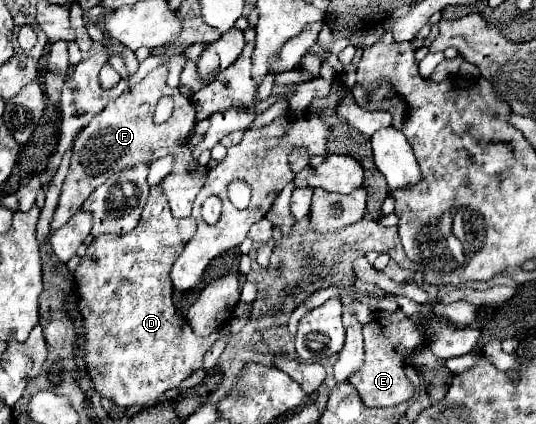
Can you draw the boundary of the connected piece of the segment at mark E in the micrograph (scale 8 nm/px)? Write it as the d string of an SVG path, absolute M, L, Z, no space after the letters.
M397 309L395 313L375 313L375 319L379 321L371 321L363 327L365 361L363 367L359 367L359 371L351 375L349 383L355 387L367 407L393 407L409 401L415 393L415 387L409 383L403 365L405 359L425 343L425 339L421 329L409 317L405 317L401 309Z

